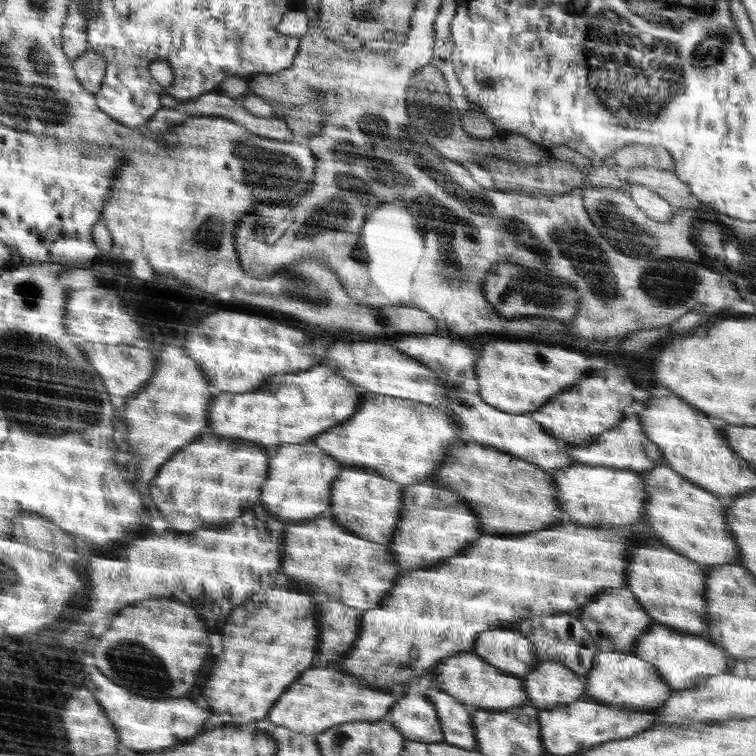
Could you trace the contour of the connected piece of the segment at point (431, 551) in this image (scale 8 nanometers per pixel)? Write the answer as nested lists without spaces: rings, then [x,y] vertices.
[[[432,482],[405,485],[402,507],[402,521],[396,525],[396,534],[388,546],[394,554],[394,561],[404,572],[442,564],[448,558],[464,553],[472,542],[476,542],[476,538],[484,535],[479,518],[473,514],[463,496]]]

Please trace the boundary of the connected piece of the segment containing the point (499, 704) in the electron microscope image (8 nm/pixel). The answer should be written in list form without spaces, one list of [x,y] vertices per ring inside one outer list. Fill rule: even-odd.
[[[459,653],[441,660],[435,669],[437,673],[433,679],[433,686],[459,699],[472,710],[499,711],[528,704],[526,686],[519,676],[509,675],[496,669],[476,653]]]

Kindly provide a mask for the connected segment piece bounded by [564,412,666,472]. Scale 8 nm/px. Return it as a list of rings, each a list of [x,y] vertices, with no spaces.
[[[636,413],[625,414],[625,419],[616,423],[608,432],[604,432],[594,438],[593,442],[587,445],[576,445],[574,443],[564,443],[565,448],[569,448],[569,456],[580,464],[612,467],[615,469],[630,469],[634,471],[647,471],[656,465],[666,465],[661,457],[659,446],[653,444],[651,440],[641,430],[639,418]]]

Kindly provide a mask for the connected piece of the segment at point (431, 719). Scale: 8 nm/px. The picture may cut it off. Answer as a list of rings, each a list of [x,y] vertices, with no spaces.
[[[418,689],[408,692],[400,698],[399,701],[396,701],[395,705],[391,708],[388,717],[384,719],[388,720],[392,726],[395,726],[399,731],[401,731],[406,740],[410,739],[416,742],[420,741],[425,743],[443,742],[443,734],[436,709],[425,695],[418,691]]]

